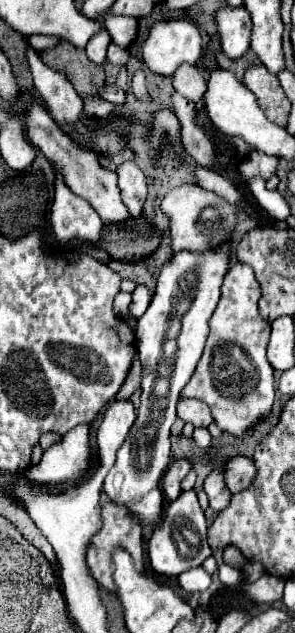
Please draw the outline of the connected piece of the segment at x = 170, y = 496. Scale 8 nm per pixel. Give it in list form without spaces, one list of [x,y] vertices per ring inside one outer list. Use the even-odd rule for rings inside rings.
[[[181,458],[173,460],[163,476],[163,494],[167,500],[175,500],[181,494],[181,480],[191,472],[191,462]]]

